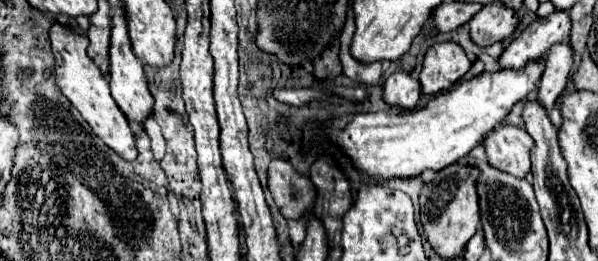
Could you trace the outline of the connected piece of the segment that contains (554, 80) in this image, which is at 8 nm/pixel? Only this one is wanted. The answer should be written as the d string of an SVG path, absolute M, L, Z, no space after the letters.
M568 41L556 43L548 51L546 69L542 73L540 87L538 87L538 101L546 109L550 109L556 103L558 95L564 91L572 69L572 61L574 61L574 49L570 47Z

